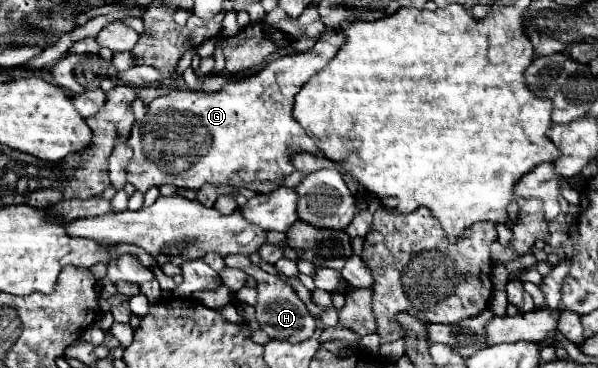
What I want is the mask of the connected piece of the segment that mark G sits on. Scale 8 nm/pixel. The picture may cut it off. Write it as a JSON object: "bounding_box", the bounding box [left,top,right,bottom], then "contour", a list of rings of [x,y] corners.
{"bounding_box":[127,31,341,193],"contour":[[[325,31],[313,49],[305,51],[305,53],[291,53],[291,55],[285,55],[285,57],[279,57],[271,63],[267,63],[261,71],[249,75],[249,77],[235,77],[235,79],[229,79],[229,83],[221,89],[221,91],[215,91],[215,93],[205,93],[205,91],[171,91],[163,97],[157,97],[153,99],[149,105],[147,105],[147,113],[141,121],[135,121],[133,123],[133,129],[131,129],[131,135],[129,135],[129,147],[133,149],[133,157],[127,165],[127,181],[135,185],[137,191],[145,193],[149,187],[157,185],[165,185],[165,183],[171,183],[175,187],[189,187],[189,189],[201,189],[205,183],[209,185],[241,185],[253,193],[271,193],[273,189],[281,187],[283,179],[295,171],[293,167],[293,157],[297,153],[303,153],[303,149],[293,149],[291,143],[301,135],[301,125],[297,123],[297,119],[293,117],[293,97],[295,97],[295,91],[299,91],[299,87],[311,77],[311,75],[317,75],[317,71],[323,69],[323,65],[327,65],[331,59],[333,59],[333,53],[337,53],[341,41],[329,41],[329,31]]]}

